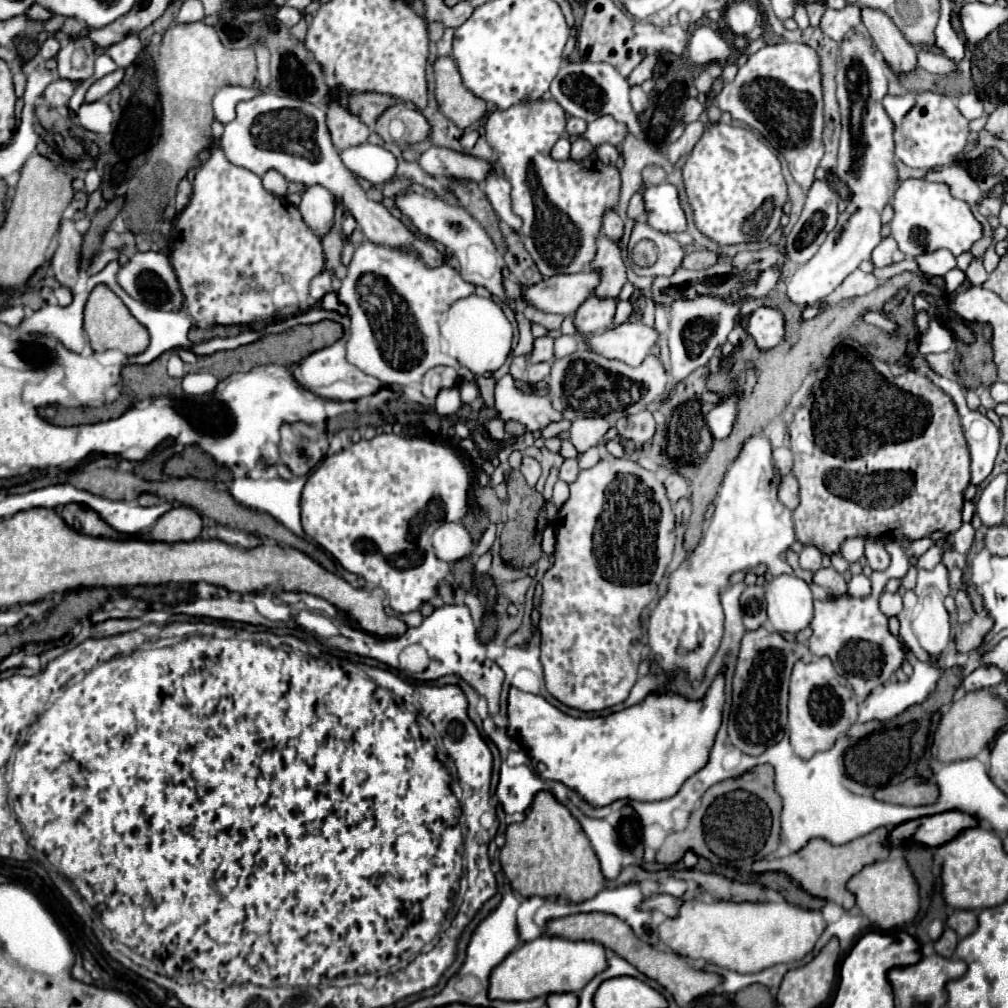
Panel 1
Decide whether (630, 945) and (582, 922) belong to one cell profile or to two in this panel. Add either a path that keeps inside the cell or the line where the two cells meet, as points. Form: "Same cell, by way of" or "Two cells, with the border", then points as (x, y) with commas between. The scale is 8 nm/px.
Same cell, by way of (603, 936)

